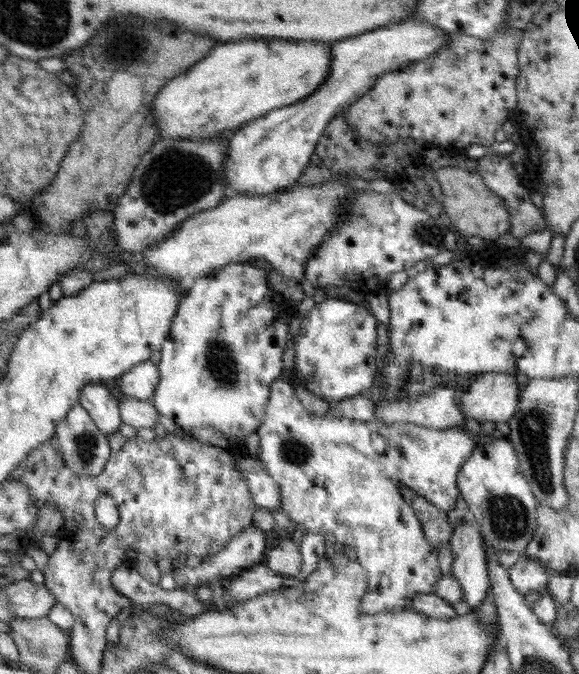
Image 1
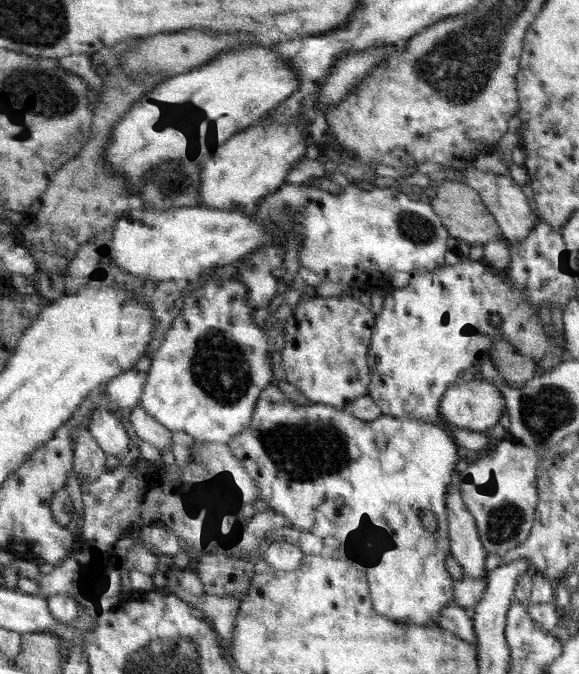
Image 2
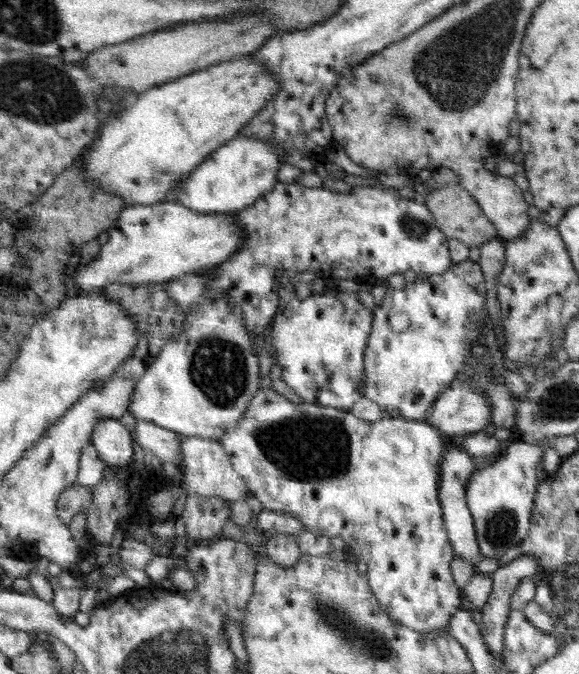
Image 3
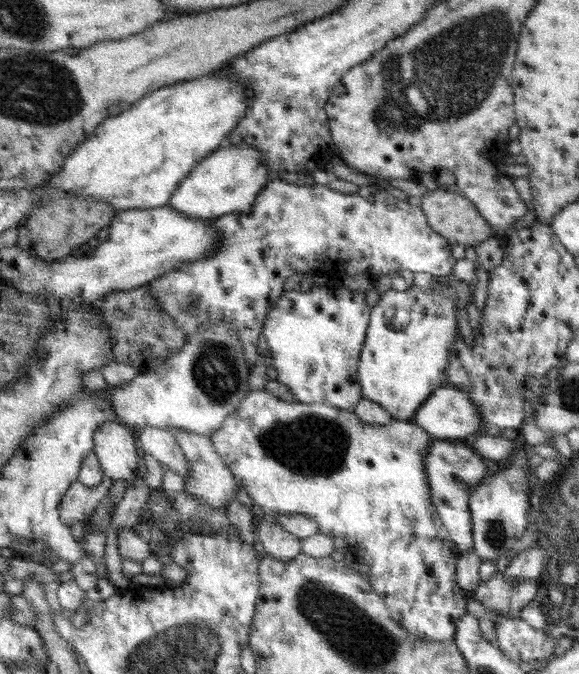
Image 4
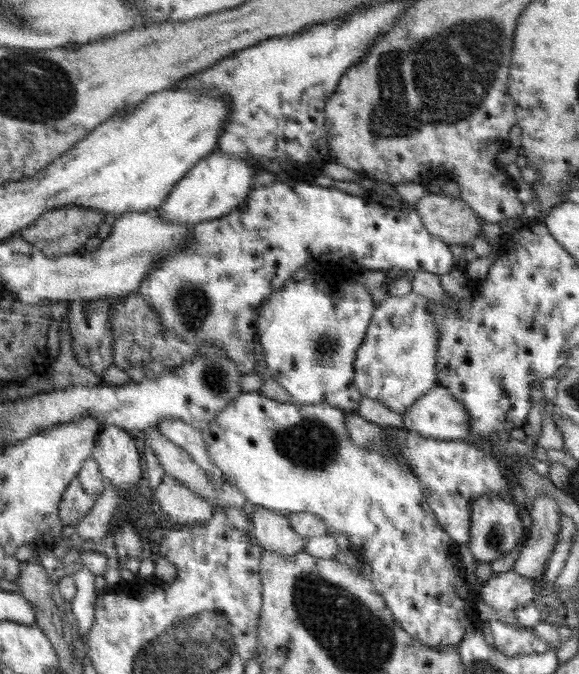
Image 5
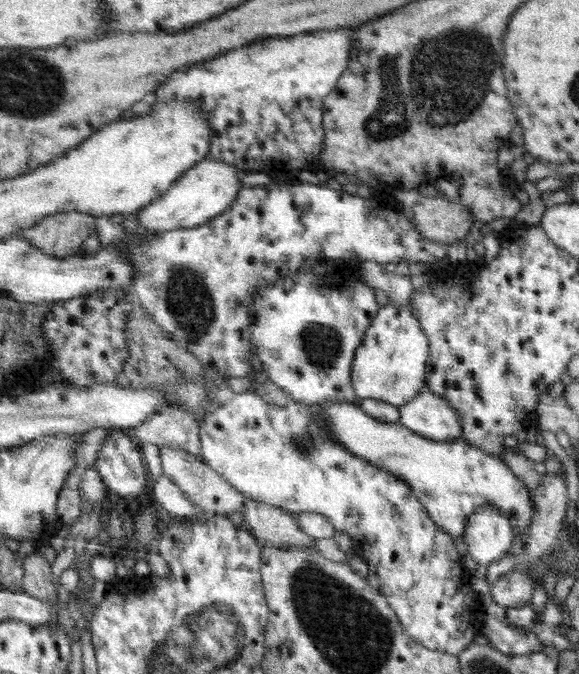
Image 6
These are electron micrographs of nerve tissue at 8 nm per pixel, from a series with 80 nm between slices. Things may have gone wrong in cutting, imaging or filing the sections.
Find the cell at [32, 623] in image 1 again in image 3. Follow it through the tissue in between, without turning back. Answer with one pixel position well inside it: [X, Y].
[40, 665]

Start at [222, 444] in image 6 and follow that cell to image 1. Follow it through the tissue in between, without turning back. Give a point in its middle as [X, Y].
[330, 482]

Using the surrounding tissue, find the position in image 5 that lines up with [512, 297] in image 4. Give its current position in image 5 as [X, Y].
[512, 297]

